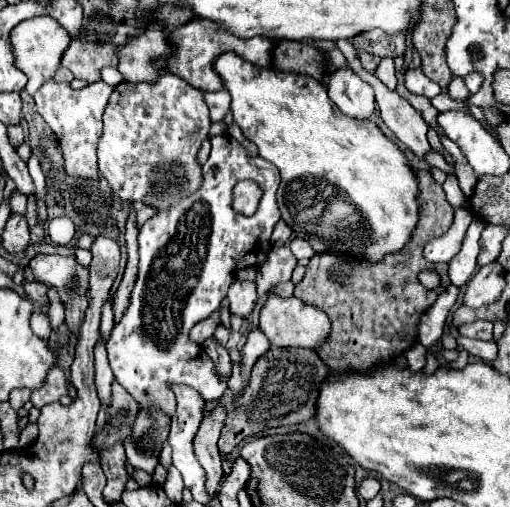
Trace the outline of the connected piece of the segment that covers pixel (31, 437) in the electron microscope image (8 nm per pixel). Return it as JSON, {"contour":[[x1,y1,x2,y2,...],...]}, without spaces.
{"contour":[[29,423,24,430,21,431,19,436,19,446,18,448,28,448,38,436,39,430,37,423]]}

